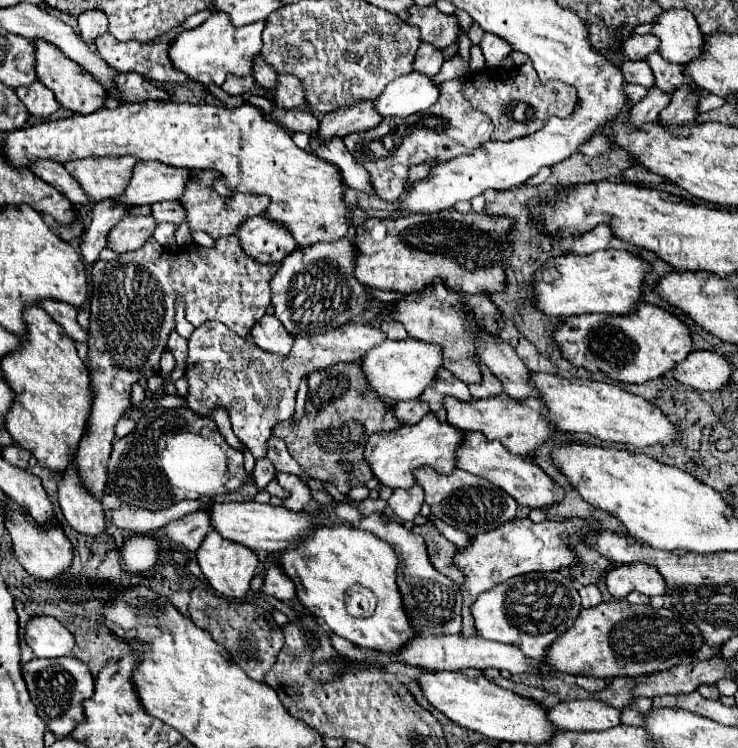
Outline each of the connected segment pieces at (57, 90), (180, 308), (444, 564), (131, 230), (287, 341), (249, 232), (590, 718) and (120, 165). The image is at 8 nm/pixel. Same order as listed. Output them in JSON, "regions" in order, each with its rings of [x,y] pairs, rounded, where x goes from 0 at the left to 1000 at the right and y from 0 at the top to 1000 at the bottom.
{"regions":[[[[46,53],[46,61],[49,61],[49,102],[60,115],[65,115],[73,123],[81,142],[103,152],[122,152],[144,142],[146,128],[144,128],[141,115],[133,112],[111,88],[106,88],[100,80],[87,75],[84,67],[79,67],[79,61],[62,53]]],[[[247,398],[238,401],[238,444],[249,452],[257,452],[257,447],[263,444],[263,436],[249,422],[249,401]]],[[[585,701],[561,703],[558,711],[575,717],[580,746],[583,746],[585,757],[593,765],[599,765],[602,770],[607,770],[612,778],[618,778],[618,781],[626,778],[626,767],[621,767],[621,762],[615,762],[615,757],[610,757],[610,741],[615,741],[618,730],[612,725],[607,725]]],[[[168,289],[144,318],[144,326],[154,337],[179,337],[187,334],[198,318],[206,316],[211,305],[211,294],[206,289]]],[[[358,420],[339,441],[339,449],[344,452],[344,457],[358,465],[366,468],[371,473],[388,473],[396,468],[396,447],[388,444],[388,439],[382,436],[382,430],[377,430],[374,422]]],[[[358,289],[333,291],[333,297],[320,307],[328,334],[355,353],[379,353],[398,332],[401,324],[377,302]]],[[[770,936],[740,949],[748,971],[775,979],[813,979],[840,968],[840,949],[813,936]]],[[[154,209],[154,211],[117,211],[106,217],[89,217],[87,225],[111,249],[125,270],[154,265],[165,259],[176,241],[184,211]]]]}

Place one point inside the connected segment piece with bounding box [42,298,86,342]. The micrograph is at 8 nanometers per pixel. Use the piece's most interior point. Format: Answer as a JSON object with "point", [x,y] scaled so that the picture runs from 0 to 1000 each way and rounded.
{"point":[87,420]}

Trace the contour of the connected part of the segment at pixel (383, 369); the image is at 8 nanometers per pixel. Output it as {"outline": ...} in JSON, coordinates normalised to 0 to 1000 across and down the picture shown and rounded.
{"outline":[[[558,452],[534,457],[520,455],[515,463],[501,465],[496,476],[488,484],[488,492],[493,497],[493,505],[499,508],[501,519],[512,527],[512,532],[520,540],[537,540],[545,535],[561,535],[566,532],[575,519],[588,508],[588,500],[599,489],[599,465],[583,463],[577,457],[561,457]]]}

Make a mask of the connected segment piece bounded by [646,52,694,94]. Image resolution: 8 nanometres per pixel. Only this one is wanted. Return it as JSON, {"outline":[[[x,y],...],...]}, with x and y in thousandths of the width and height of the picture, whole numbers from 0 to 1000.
{"outline":[[[878,72],[875,75],[875,83],[881,86],[883,91],[883,99],[886,99],[886,112],[894,118],[894,120],[902,120],[902,126],[911,126],[916,118],[921,118],[924,112],[938,112],[935,104],[930,104],[930,96],[921,86],[911,86],[905,80],[900,80],[894,72]]]}

